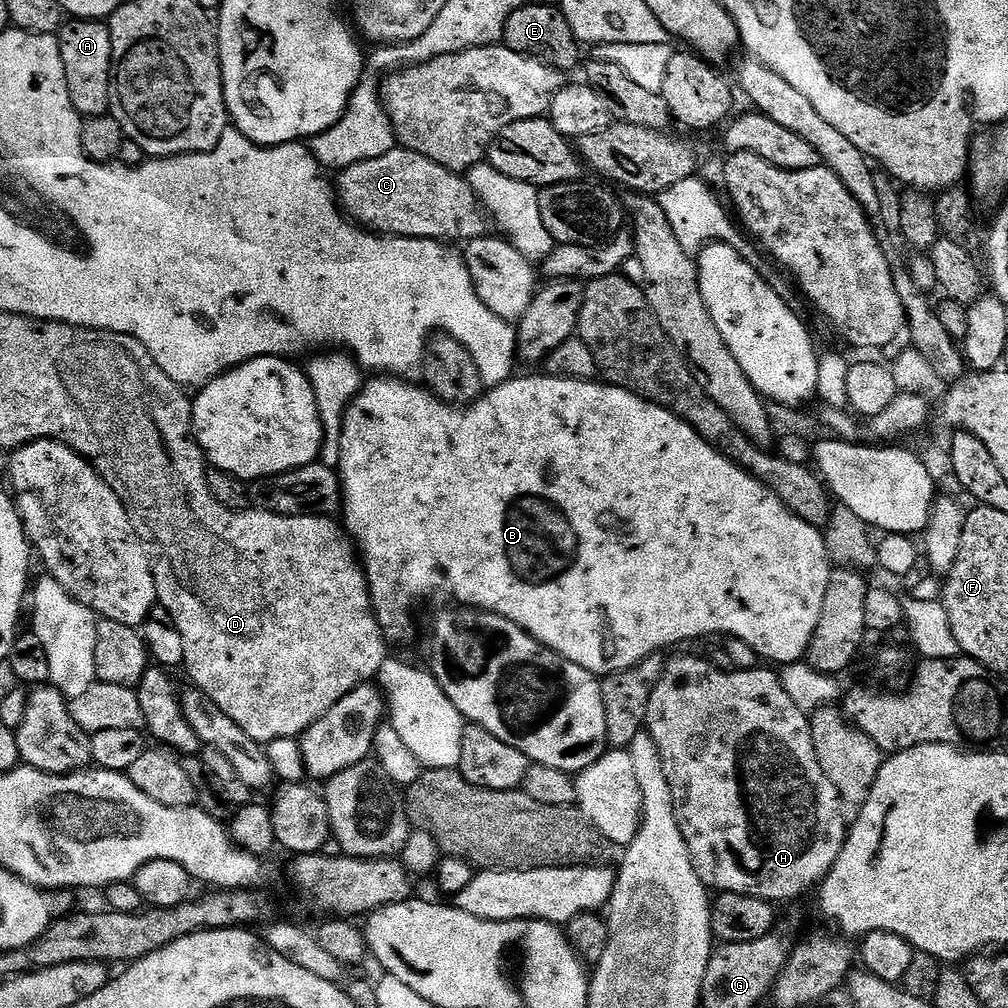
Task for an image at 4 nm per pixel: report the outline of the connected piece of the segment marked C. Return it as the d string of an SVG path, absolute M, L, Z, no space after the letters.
M397 146L381 151L378 158L339 169L338 176L338 200L343 211L357 225L377 234L467 242L489 231L489 217L467 179L409 148Z

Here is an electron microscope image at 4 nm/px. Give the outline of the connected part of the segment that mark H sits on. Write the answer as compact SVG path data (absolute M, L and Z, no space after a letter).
M681 654L674 656L673 660L669 659L665 663L662 678L658 678L658 686L654 686L654 694L650 694L646 730L654 738L654 746L658 746L658 754L662 754L662 766L666 766L666 782L670 782L670 794L674 794L674 814L678 818L682 838L686 838L686 846L690 850L694 870L704 887L717 893L746 894L769 902L777 902L776 900L796 902L803 892L808 892L811 888L813 891L828 875L842 850L846 835L844 809L840 807L838 790L834 790L834 782L830 782L830 778L822 774L822 766L818 766L818 754L814 754L809 713L799 709L791 701L783 688L781 677L776 672L772 673L771 667L757 666L723 672L709 664L707 659L699 660Z

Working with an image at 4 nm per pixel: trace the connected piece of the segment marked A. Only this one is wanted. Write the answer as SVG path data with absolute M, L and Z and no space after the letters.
M69 19L58 33L62 50L62 66L66 70L66 82L70 90L70 102L82 118L107 116L110 112L110 82L112 81L112 43L110 30L103 20Z

